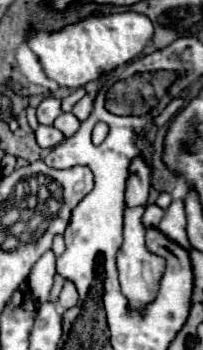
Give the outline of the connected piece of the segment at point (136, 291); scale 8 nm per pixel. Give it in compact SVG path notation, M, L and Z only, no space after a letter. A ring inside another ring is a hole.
M143 206L125 210L123 246L117 252L117 268L119 268L119 276L121 276L121 292L125 294L125 298L129 302L129 310L135 312L135 314L143 314L145 306L155 300L155 294L159 290L159 278L163 276L163 270L165 270L165 260L147 250L145 226L143 226L141 218L143 218Z

